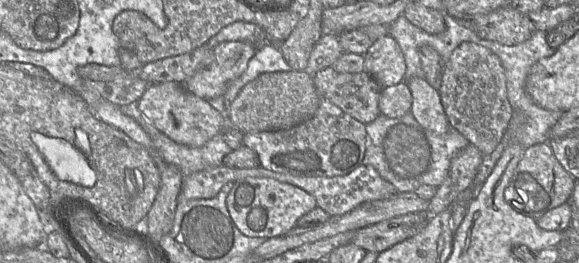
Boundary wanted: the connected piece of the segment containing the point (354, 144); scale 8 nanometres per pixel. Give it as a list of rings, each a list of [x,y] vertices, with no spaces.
[[[320,96],[319,108],[310,119],[286,130],[244,133],[243,144],[257,153],[260,166],[267,170],[297,176],[334,177],[347,175],[362,165],[366,135],[365,124]]]

